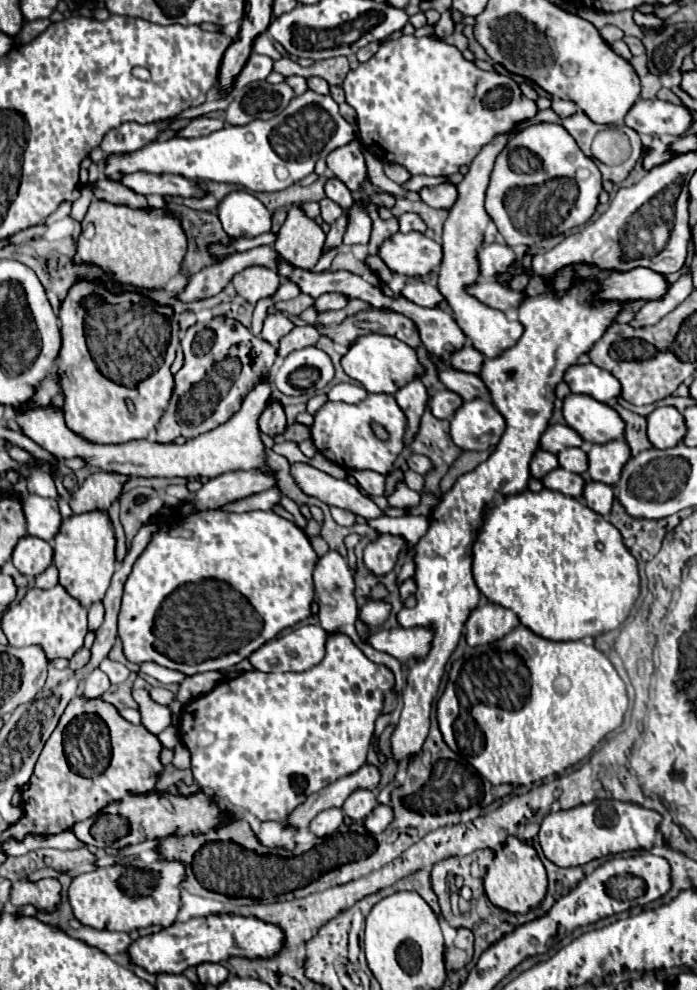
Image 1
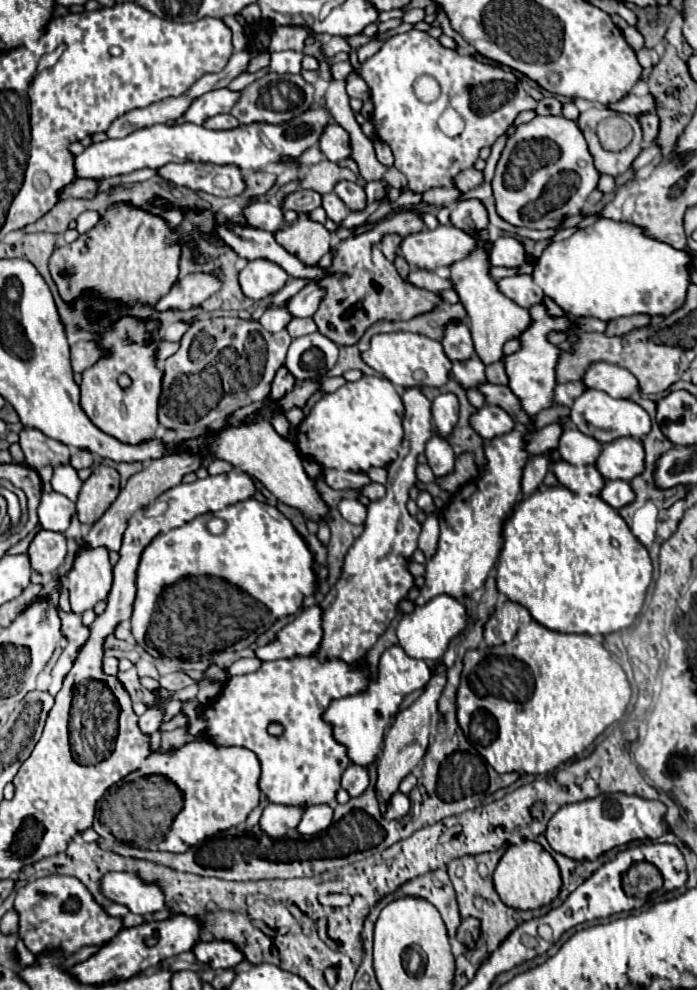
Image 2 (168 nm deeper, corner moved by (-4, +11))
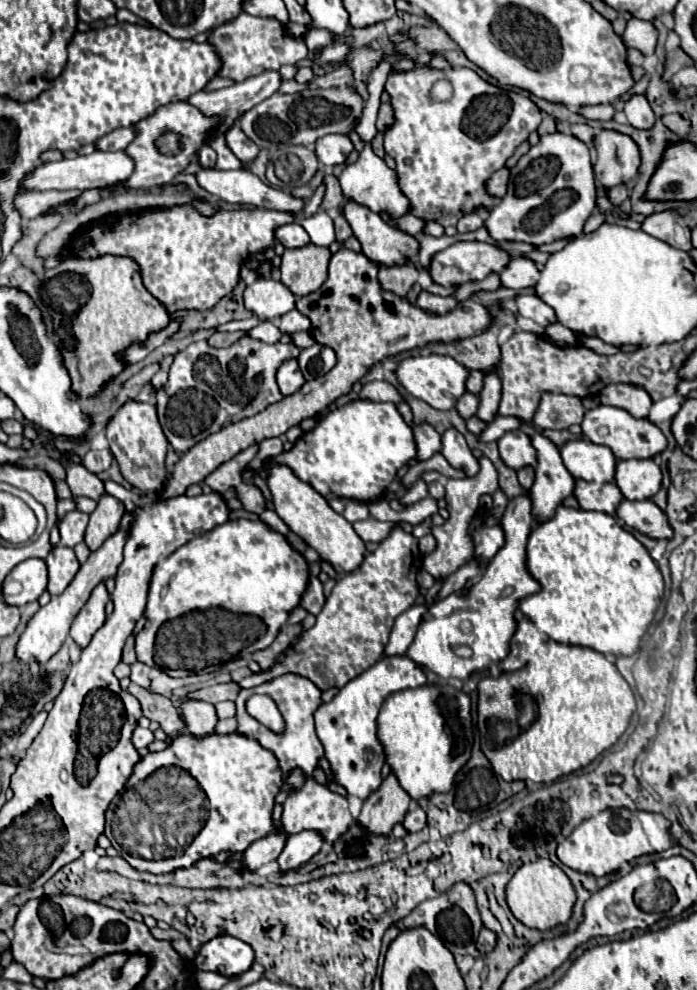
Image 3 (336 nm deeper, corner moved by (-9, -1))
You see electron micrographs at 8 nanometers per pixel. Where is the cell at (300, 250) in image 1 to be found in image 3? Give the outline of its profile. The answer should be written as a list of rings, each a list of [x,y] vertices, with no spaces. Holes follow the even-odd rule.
[[[313,243],[297,249],[285,249],[281,257],[281,281],[297,297],[309,295],[325,283],[329,259],[331,251]]]

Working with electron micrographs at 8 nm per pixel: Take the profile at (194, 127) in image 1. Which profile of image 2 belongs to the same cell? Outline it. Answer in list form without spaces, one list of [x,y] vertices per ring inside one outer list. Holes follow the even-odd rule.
[[[216,115],[212,119],[208,119],[204,123],[206,129],[214,129],[214,131],[226,131],[226,129],[234,129],[234,127],[240,127],[240,123],[232,117],[232,115]]]

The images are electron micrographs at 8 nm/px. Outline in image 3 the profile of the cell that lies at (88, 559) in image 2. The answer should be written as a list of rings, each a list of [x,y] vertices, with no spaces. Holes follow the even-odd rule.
[[[101,581],[93,591],[89,601],[83,605],[79,615],[71,625],[71,637],[79,647],[87,647],[93,633],[105,623],[105,605],[109,601],[109,591]]]

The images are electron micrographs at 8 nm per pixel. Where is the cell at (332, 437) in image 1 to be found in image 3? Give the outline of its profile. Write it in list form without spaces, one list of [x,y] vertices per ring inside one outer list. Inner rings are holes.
[[[351,401],[335,411],[331,411],[317,427],[309,433],[303,433],[291,451],[283,451],[281,455],[273,457],[273,461],[289,465],[295,475],[309,483],[317,493],[323,497],[347,497],[357,501],[377,501],[385,487],[395,479],[397,471],[415,459],[415,441],[411,439],[411,427],[405,423],[403,415],[399,413],[395,403],[375,403],[375,401]]]

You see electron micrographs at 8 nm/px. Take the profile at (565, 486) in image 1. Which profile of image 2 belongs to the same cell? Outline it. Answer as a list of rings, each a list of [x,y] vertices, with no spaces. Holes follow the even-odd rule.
[[[558,461],[558,463],[554,463],[552,471],[558,477],[560,485],[568,487],[574,493],[598,495],[606,483],[606,479],[602,479],[602,475],[598,475],[598,469],[594,465],[574,467],[566,461]]]

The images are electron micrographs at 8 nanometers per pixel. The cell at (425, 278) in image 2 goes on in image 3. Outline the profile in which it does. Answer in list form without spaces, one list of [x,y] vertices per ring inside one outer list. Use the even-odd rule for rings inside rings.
[[[421,291],[417,297],[417,305],[429,313],[447,313],[457,307],[455,297],[441,297],[441,295],[431,295],[427,291]]]

